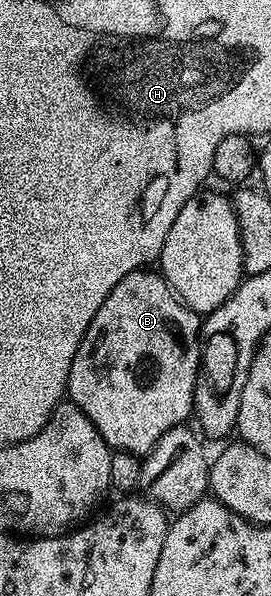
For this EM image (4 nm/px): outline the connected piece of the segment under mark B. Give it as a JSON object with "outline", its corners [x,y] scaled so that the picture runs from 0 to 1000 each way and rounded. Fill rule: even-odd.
{"outline":[[[506,455],[465,461],[465,468],[450,468],[450,475],[435,475],[435,482],[421,482],[421,488],[406,488],[406,495],[391,495],[391,508],[376,508],[376,515],[362,515],[362,529],[347,529],[347,535],[332,535],[332,549],[317,549],[317,562],[273,596],[273,609],[258,609],[258,629],[244,648],[247,671],[269,673],[325,698],[332,710],[347,710],[347,716],[362,716],[376,737],[402,750],[450,760],[506,763],[539,763],[583,743],[583,737],[613,721],[683,711],[712,698],[708,671],[716,669],[723,633],[738,626],[745,584],[742,527],[690,518],[679,507],[635,490],[635,483],[587,456],[546,456],[561,455]]]}

